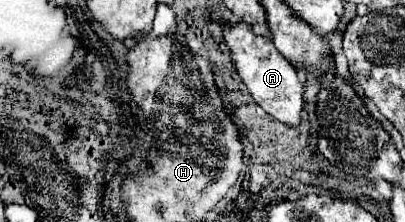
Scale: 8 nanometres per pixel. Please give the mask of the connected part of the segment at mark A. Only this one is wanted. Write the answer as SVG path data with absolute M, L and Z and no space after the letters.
M248 23L232 25L224 31L226 45L232 53L232 61L236 63L236 71L244 85L248 87L254 101L270 113L274 119L298 127L302 123L302 109L304 109L304 89L298 81L298 73L290 61L286 61L274 47L270 37L256 35Z

